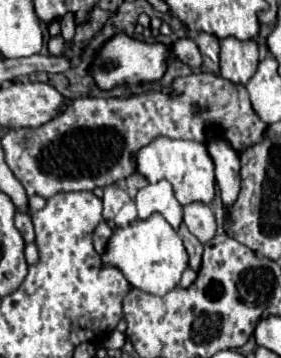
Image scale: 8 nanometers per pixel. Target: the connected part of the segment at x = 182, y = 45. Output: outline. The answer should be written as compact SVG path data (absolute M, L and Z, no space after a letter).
M179 38L175 44L171 44L171 54L177 56L181 62L185 62L191 68L201 68L203 58L199 54L197 44L191 38Z

